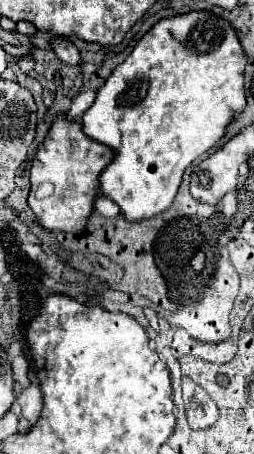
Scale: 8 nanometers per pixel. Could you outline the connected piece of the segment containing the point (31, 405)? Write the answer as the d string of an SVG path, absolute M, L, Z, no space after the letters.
M29 385L27 389L23 389L23 393L17 397L17 403L21 407L21 415L33 425L43 409L43 393L39 389L39 385Z

